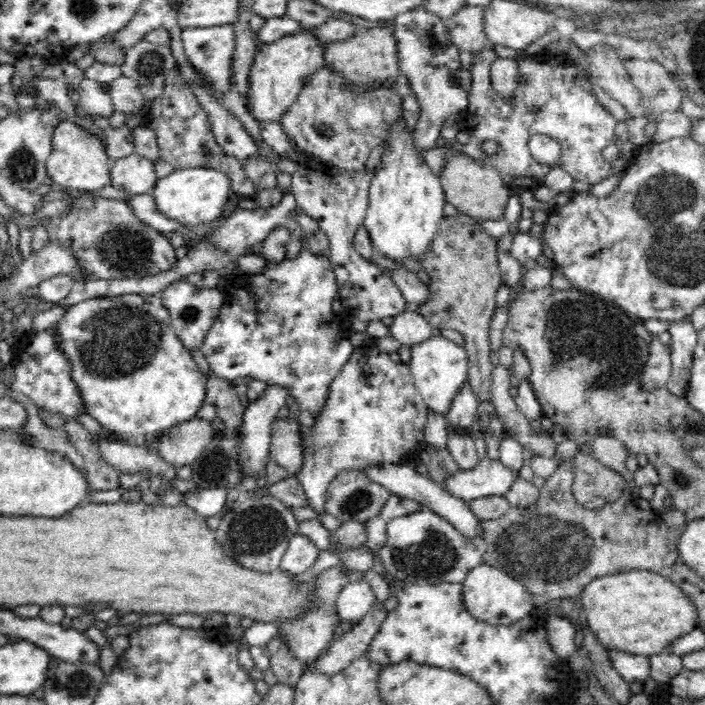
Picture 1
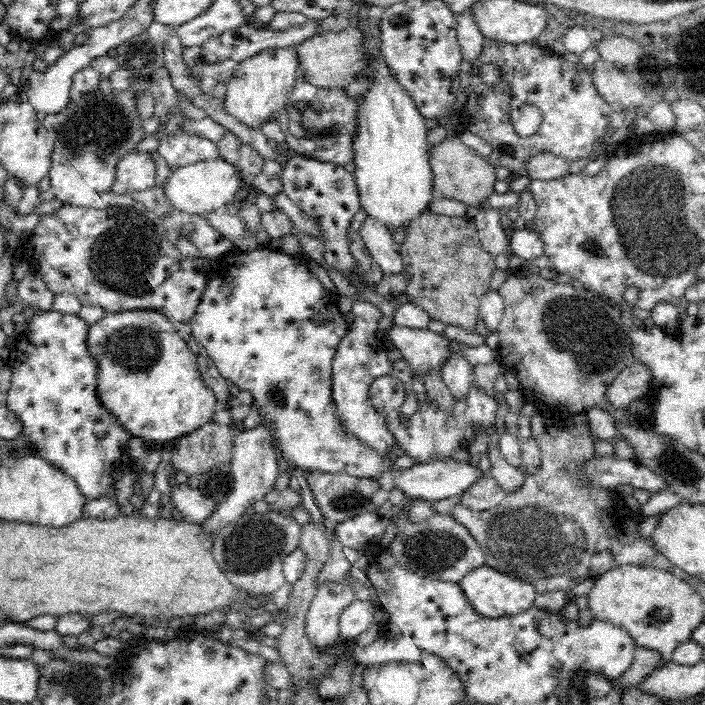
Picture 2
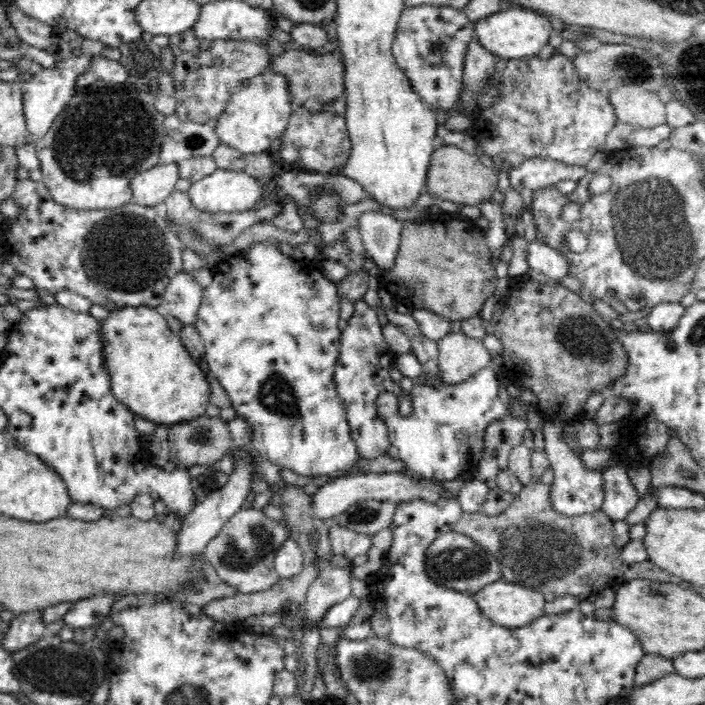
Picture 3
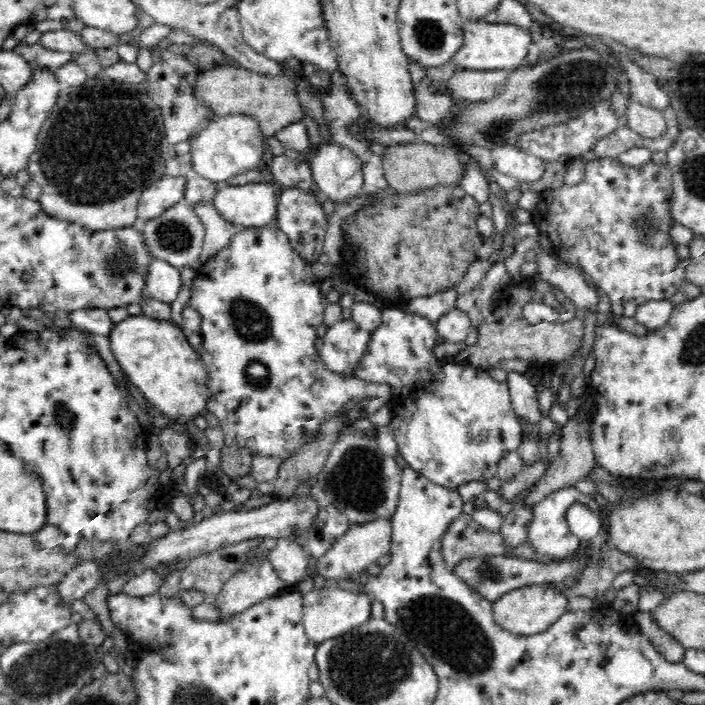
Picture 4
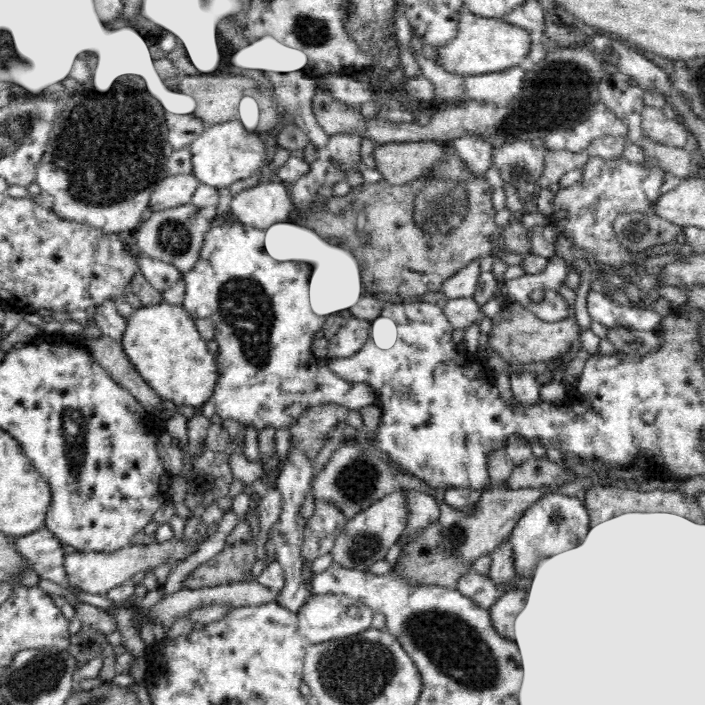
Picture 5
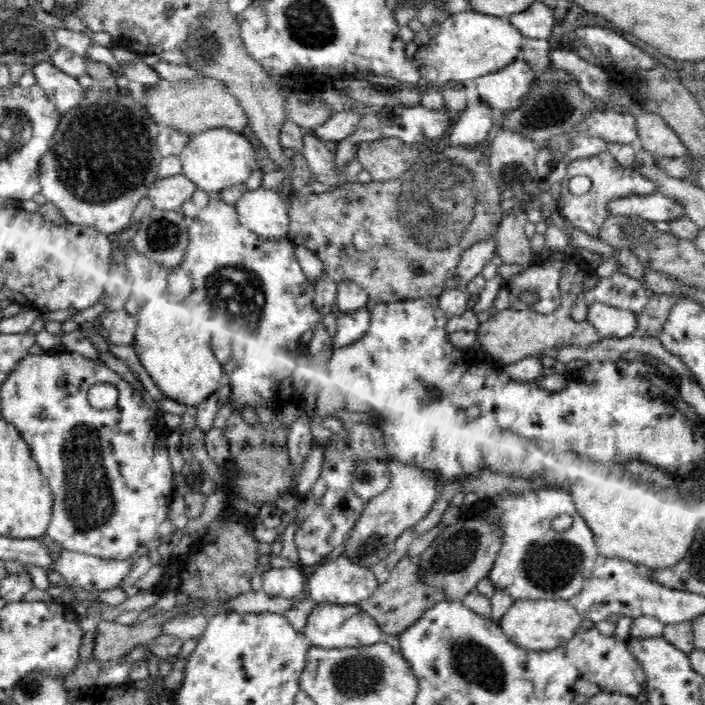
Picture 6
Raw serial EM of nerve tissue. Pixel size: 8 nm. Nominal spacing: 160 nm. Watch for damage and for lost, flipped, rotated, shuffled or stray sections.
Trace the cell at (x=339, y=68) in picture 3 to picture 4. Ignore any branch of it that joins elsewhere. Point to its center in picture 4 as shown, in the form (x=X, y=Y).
(x=274, y=103)

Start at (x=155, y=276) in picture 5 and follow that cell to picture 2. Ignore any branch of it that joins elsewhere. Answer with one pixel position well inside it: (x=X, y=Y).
(x=179, y=295)

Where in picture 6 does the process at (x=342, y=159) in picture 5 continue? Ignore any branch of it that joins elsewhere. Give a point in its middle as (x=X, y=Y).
(x=340, y=125)

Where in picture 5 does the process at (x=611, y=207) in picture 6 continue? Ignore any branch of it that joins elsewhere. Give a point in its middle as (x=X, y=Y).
(x=695, y=203)

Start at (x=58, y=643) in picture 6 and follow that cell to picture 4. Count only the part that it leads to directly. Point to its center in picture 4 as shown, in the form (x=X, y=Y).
(x=29, y=617)

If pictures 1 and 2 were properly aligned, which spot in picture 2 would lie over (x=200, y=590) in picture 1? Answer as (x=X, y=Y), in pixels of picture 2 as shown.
(x=206, y=599)

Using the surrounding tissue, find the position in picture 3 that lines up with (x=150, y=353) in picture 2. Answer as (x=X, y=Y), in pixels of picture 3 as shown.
(x=144, y=344)

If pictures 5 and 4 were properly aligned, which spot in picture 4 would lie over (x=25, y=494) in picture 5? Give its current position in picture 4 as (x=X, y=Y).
(x=19, y=497)

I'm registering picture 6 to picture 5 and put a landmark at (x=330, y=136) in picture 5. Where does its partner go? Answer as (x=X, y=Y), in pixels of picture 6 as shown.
(x=325, y=134)

